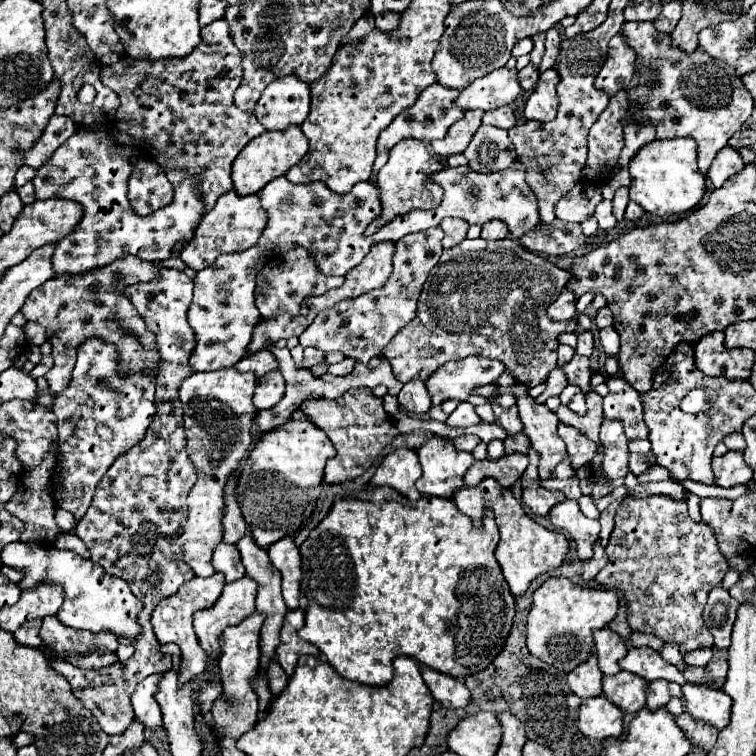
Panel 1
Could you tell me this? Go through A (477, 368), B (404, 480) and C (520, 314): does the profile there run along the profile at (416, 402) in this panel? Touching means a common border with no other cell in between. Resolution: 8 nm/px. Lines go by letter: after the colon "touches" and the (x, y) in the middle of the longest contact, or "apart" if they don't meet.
A: touches (428, 393)
B: apart
C: touches (414, 378)

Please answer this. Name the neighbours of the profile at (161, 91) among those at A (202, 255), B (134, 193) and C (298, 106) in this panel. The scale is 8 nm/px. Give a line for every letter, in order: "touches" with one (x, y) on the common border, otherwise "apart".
A: touches (217, 200)
B: touches (159, 167)
C: touches (259, 121)

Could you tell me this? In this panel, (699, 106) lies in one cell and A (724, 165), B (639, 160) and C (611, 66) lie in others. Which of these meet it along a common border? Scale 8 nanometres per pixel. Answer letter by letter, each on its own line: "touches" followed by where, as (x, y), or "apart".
A: touches (715, 158)
B: touches (696, 149)
C: touches (636, 57)

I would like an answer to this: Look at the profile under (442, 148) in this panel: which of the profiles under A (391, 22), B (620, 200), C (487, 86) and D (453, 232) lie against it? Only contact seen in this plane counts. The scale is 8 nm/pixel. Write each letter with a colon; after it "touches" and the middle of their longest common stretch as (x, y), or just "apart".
A: apart
B: apart
C: touches (474, 109)
D: apart

